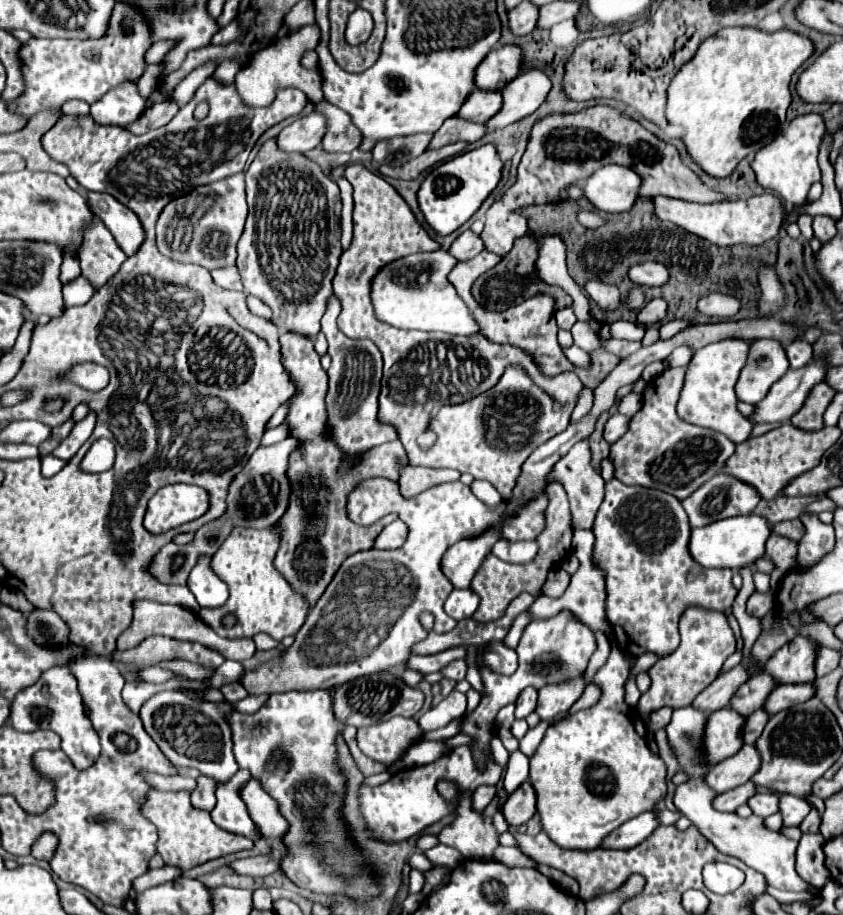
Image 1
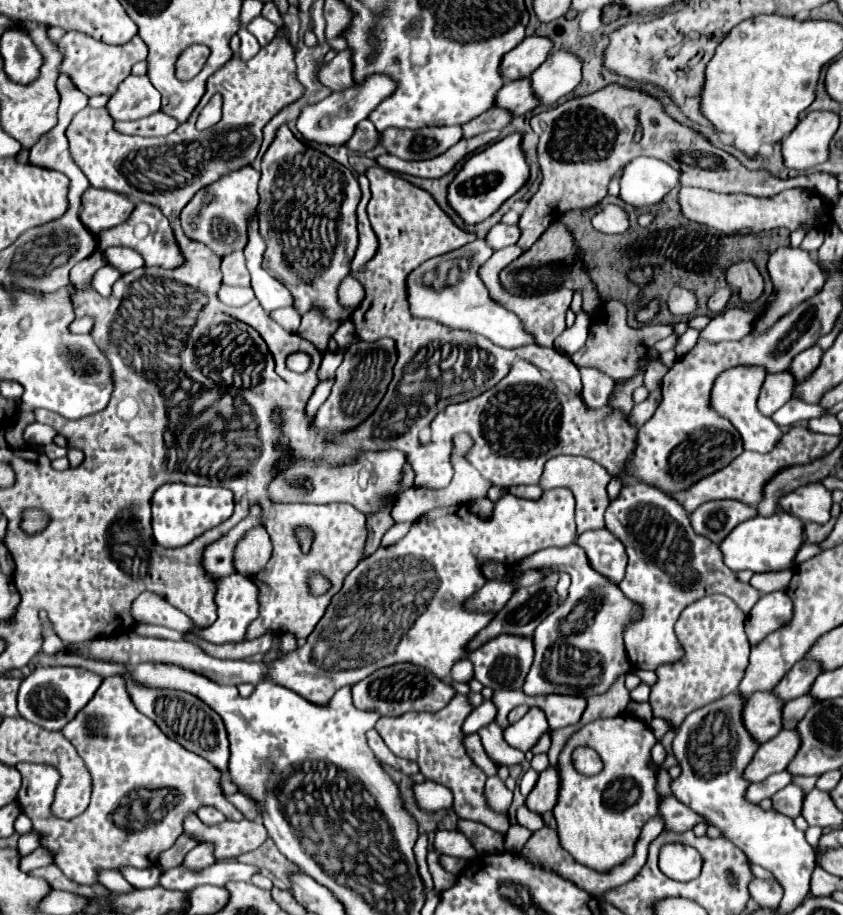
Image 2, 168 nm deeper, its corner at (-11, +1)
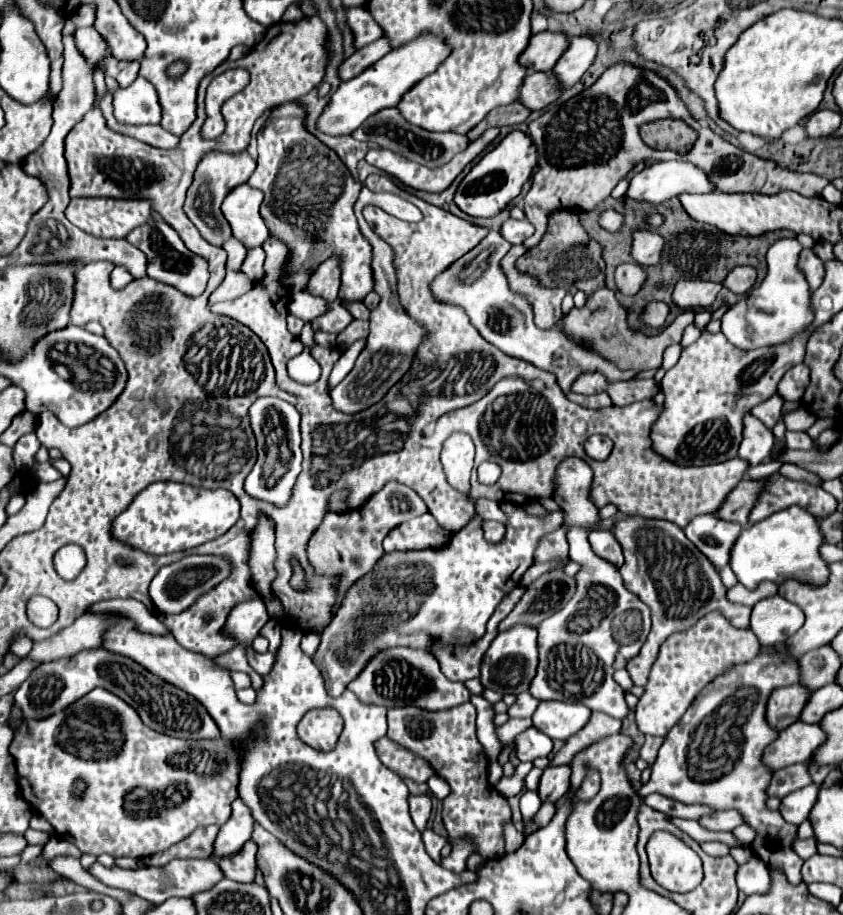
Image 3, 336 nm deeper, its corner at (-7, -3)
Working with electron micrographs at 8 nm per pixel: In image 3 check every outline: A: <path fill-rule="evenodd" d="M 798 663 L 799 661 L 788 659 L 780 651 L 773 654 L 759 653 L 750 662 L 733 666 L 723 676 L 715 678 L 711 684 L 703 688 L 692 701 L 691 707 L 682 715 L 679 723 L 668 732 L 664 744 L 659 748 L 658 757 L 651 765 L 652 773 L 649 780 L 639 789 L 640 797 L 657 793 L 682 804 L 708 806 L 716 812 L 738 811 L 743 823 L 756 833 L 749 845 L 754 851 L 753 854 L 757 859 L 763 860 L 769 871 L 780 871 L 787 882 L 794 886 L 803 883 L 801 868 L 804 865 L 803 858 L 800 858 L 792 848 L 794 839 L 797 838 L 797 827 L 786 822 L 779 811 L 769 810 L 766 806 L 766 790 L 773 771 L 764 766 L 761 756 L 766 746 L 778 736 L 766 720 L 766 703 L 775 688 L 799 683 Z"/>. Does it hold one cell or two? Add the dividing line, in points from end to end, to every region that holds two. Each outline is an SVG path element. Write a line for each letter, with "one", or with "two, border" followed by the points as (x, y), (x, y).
A: one

